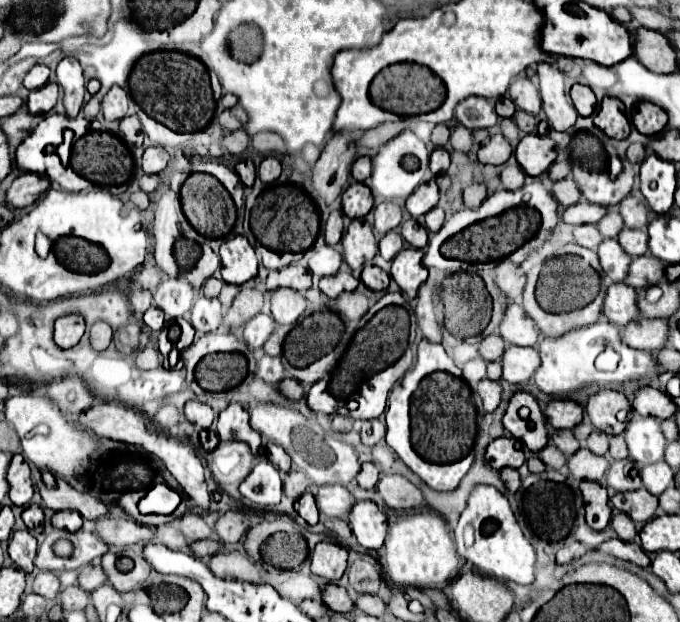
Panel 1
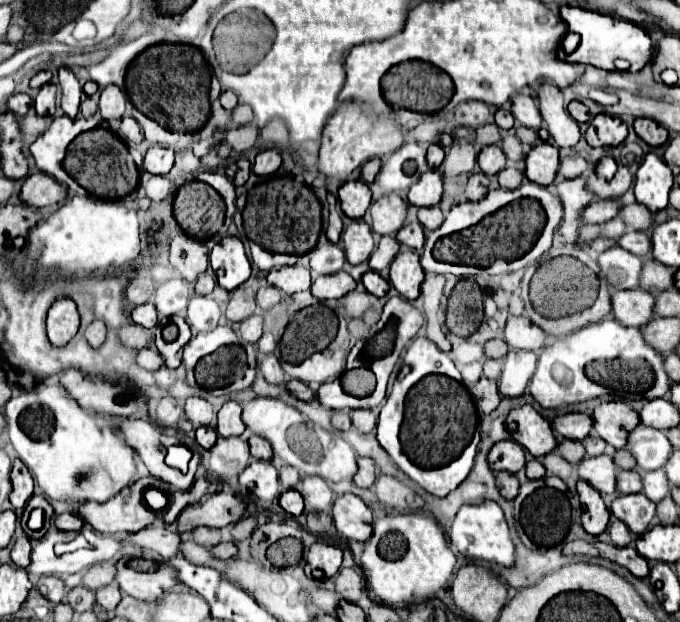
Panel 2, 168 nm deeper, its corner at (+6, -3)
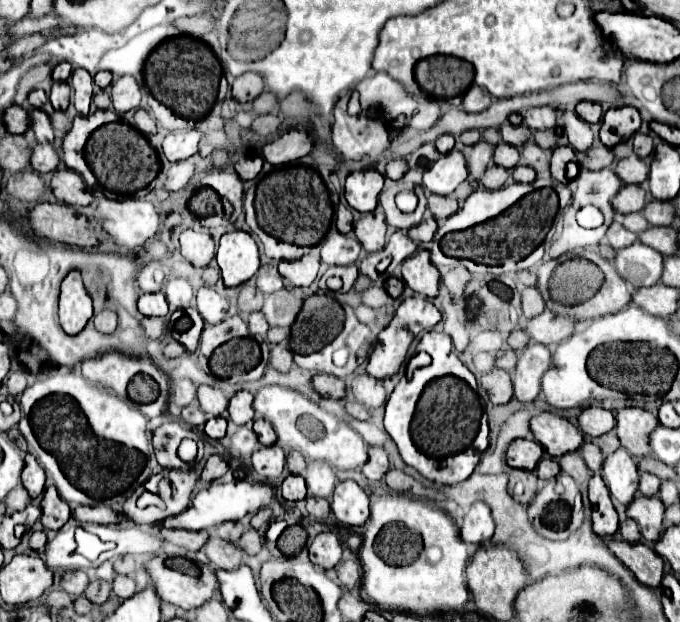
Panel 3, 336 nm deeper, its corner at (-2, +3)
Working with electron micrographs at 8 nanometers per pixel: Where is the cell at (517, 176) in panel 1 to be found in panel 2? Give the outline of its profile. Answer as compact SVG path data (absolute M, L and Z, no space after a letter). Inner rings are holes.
M505 168L505 170L501 170L499 174L497 174L497 180L499 180L499 184L506 188L507 190L515 190L519 184L521 184L521 180L523 180L523 172L521 170L517 170L517 168Z

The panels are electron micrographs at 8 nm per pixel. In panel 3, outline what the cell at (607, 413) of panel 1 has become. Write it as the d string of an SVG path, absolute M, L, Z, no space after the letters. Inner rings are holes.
M625 408L617 412L617 436L631 456L645 458L651 454L649 434L659 426L657 416L641 408Z

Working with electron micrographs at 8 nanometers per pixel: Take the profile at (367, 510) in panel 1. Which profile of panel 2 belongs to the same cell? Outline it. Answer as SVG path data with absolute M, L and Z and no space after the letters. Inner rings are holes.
M343 494L333 506L335 528L349 540L367 542L373 534L373 514L367 504L355 494Z

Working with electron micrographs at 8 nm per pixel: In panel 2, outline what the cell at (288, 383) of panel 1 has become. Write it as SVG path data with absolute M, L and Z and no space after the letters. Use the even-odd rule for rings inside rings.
M289 380L289 382L285 384L285 388L287 388L289 394L295 396L297 400L311 400L311 398L315 396L315 392L313 392L307 384L303 384L301 380Z

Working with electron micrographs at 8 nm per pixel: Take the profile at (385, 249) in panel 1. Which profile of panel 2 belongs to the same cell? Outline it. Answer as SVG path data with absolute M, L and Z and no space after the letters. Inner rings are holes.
M383 236L379 240L379 246L369 258L369 268L375 272L381 272L383 268L389 266L389 262L395 258L397 252L399 252L399 242L393 236Z

